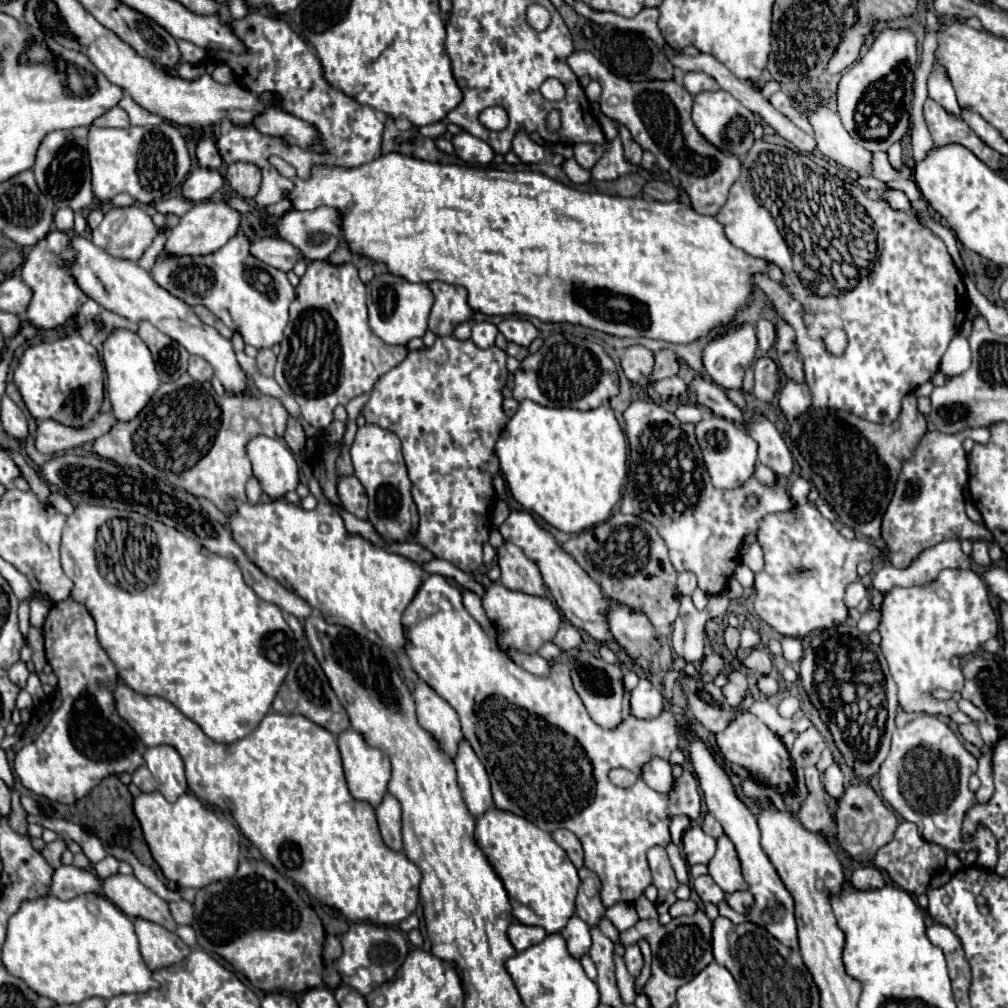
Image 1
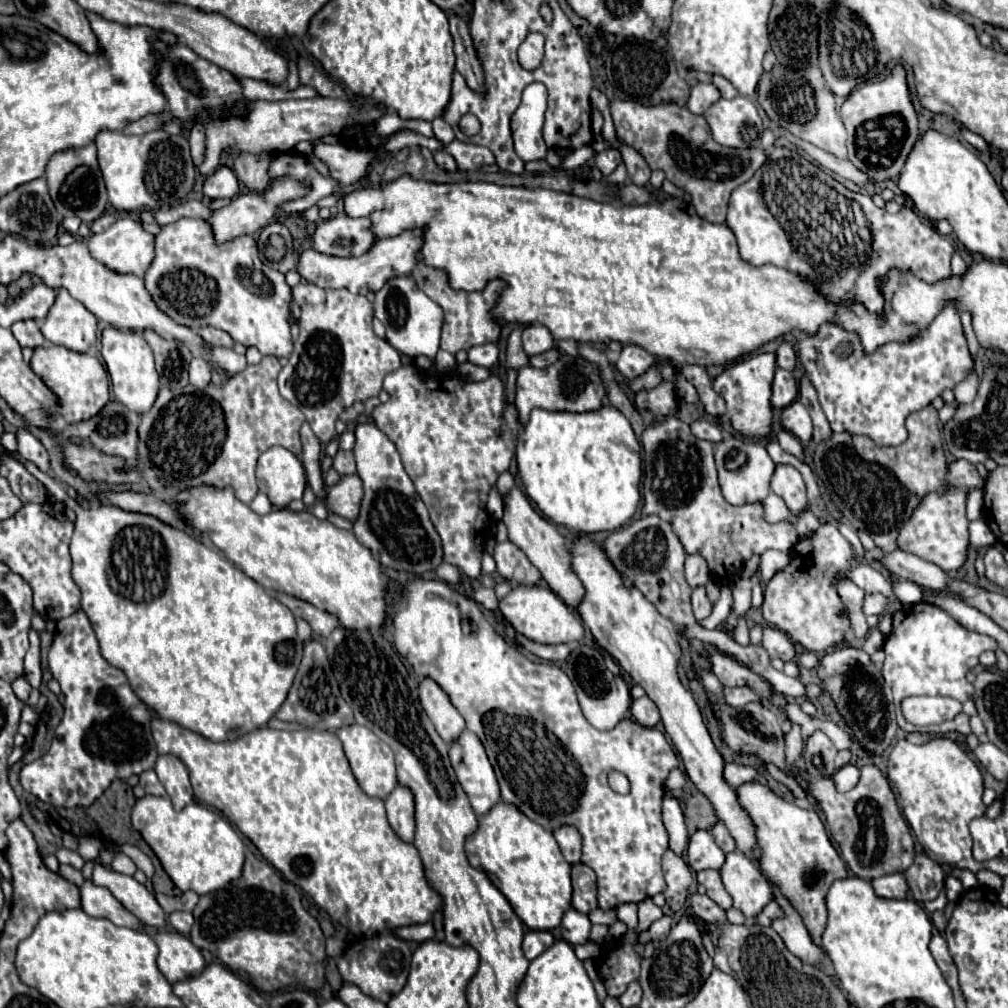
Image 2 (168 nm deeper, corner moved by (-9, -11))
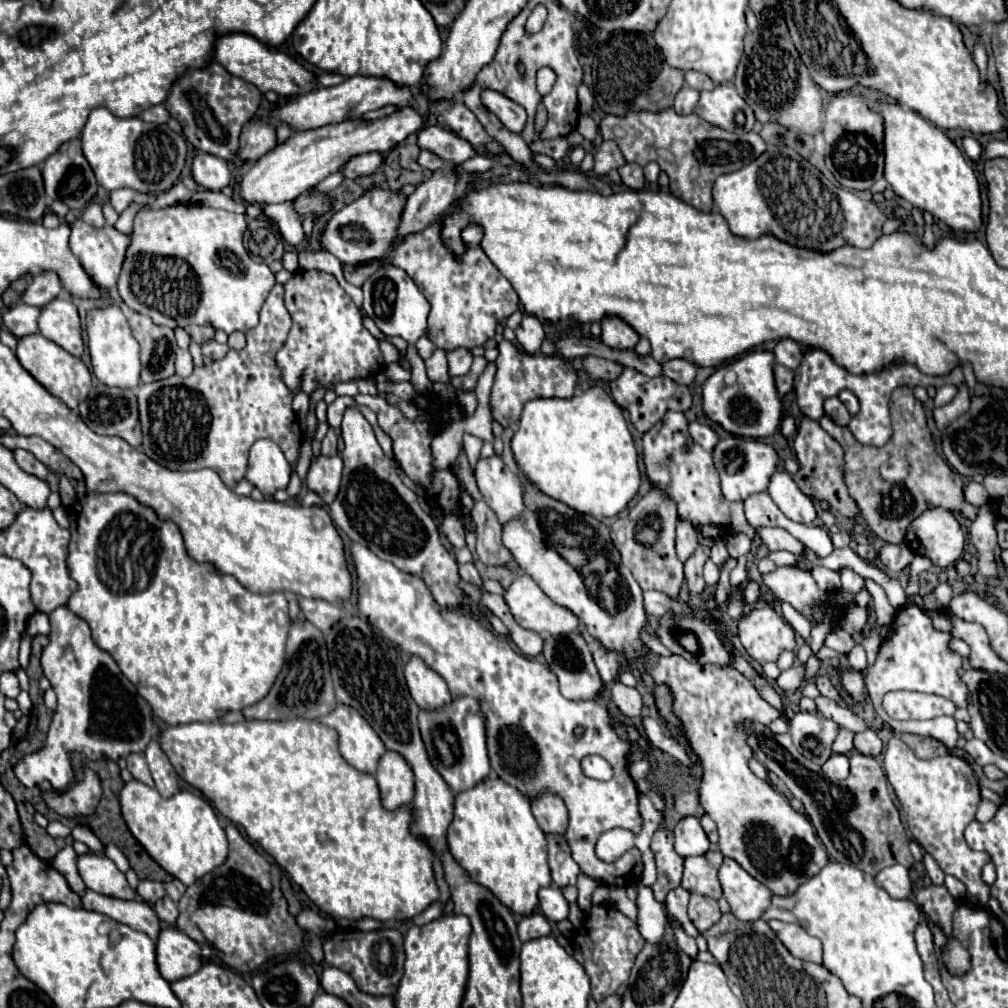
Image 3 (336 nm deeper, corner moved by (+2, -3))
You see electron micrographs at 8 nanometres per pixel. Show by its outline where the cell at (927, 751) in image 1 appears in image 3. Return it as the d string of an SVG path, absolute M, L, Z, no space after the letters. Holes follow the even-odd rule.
M892 737L884 751L884 767L912 837L936 859L946 875L954 875L966 885L966 903L986 907L990 899L990 887L982 881L982 867L990 859L988 853L974 851L964 841L964 829L976 819L980 803L980 787L972 767L956 755L934 757L928 761L918 759L898 737Z

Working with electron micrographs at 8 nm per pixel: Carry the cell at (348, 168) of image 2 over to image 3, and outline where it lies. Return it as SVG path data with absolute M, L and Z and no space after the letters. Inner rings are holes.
M364 153L358 157L352 157L344 167L346 177L362 177L362 175L372 175L376 173L384 163L384 157L380 153Z

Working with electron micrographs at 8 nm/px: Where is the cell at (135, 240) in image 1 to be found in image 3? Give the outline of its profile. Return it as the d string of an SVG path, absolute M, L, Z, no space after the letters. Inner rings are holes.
M82 219L72 223L70 249L72 249L74 257L80 261L80 265L84 267L84 271L90 275L94 285L98 285L98 287L102 287L106 291L112 291L116 287L116 279L118 279L122 263L124 263L126 247L128 247L128 235L118 233L110 225L104 225L102 229L96 229L96 227L84 223Z

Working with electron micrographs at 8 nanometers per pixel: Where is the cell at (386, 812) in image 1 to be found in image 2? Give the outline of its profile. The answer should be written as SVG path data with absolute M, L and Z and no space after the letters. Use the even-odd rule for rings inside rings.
M395 787L391 795L385 799L387 807L387 817L389 825L397 833L397 837L405 843L413 843L413 833L415 833L415 817L413 817L413 795L405 787Z

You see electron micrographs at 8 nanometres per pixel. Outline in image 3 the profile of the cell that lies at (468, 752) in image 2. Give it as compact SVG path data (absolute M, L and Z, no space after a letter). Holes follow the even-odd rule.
M454 697L450 703L438 709L432 711L422 709L418 713L418 725L430 763L454 793L466 791L488 777L490 759L486 747L486 717L476 699Z

